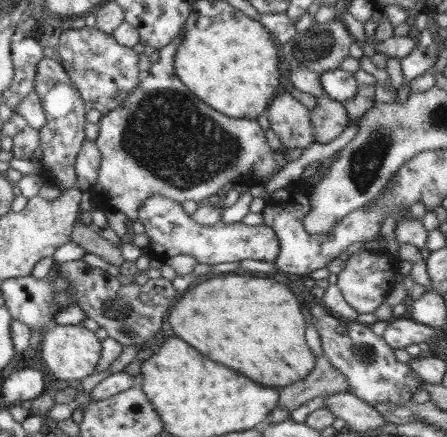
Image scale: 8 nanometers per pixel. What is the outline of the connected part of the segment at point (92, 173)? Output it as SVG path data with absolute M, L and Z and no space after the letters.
M86 139L81 143L76 163L76 184L82 191L91 191L92 186L97 182L100 169L101 155L95 141Z

